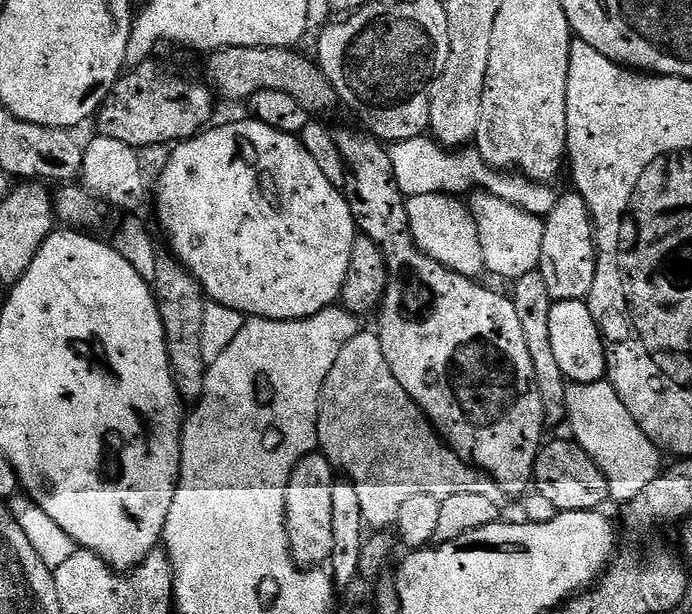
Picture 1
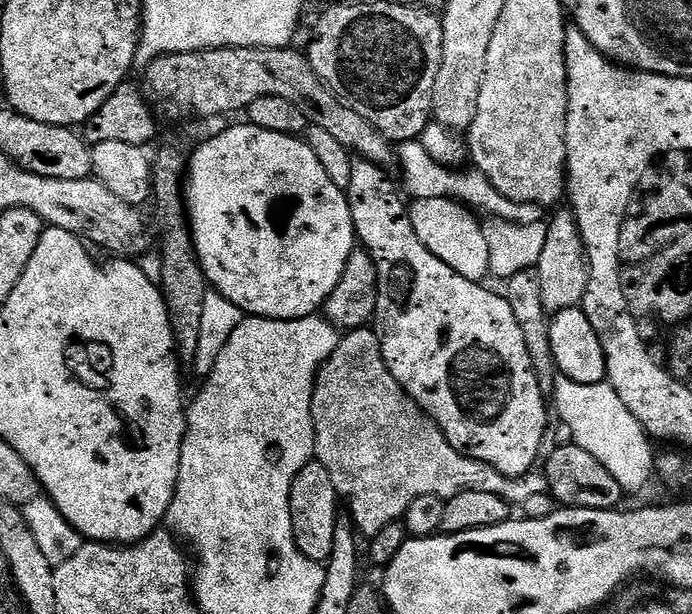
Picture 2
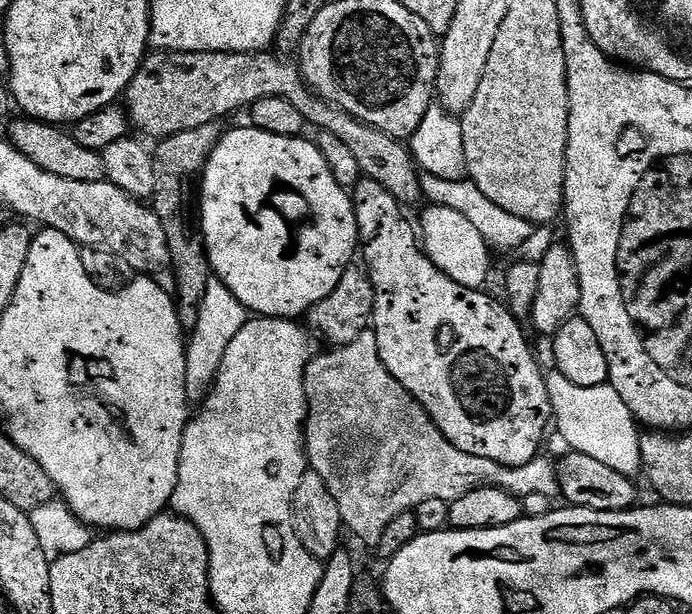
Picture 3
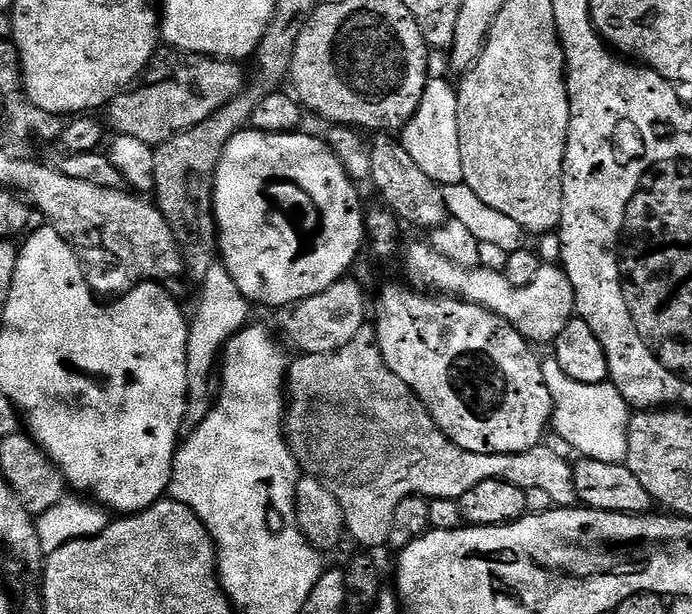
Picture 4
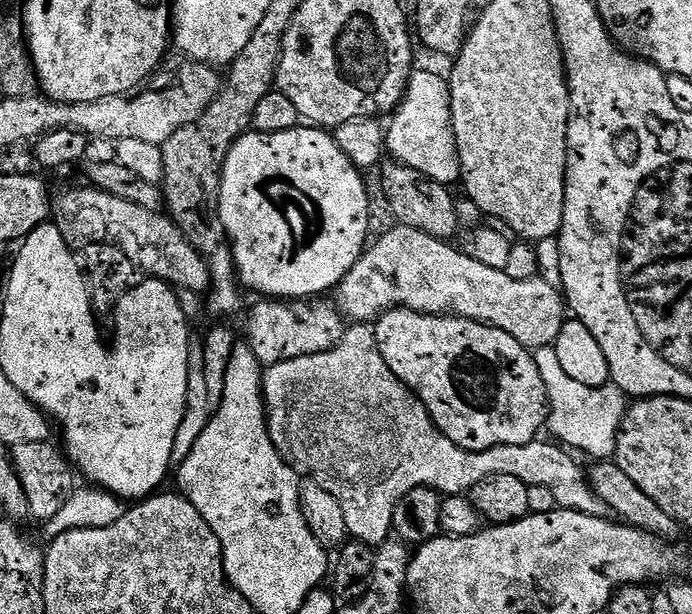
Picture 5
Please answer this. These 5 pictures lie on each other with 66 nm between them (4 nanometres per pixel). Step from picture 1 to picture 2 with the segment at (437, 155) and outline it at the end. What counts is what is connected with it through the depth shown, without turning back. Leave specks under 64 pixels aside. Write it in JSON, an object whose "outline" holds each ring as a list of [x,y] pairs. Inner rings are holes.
{"outline":[[[419,139],[405,140],[398,148],[398,167],[404,175],[402,188],[413,201],[424,198],[446,198],[460,201],[461,204],[477,213],[486,213],[489,217],[504,220],[512,224],[537,224],[539,225],[546,216],[545,209],[539,204],[518,204],[507,200],[494,190],[492,183],[481,172],[475,170],[457,170],[440,165],[426,152]]]}

